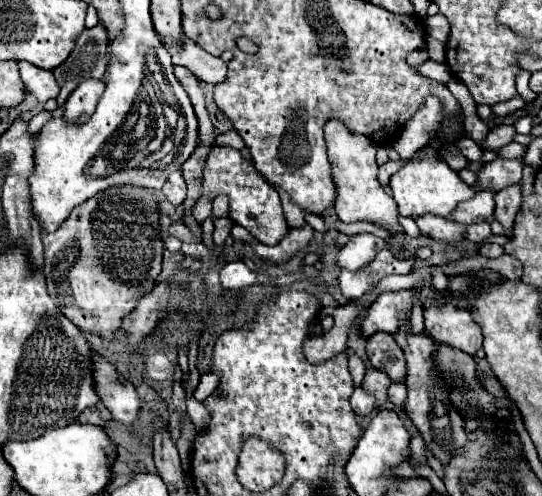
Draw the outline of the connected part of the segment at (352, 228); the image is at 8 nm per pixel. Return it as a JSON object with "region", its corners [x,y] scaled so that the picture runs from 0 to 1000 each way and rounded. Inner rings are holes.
{"region":[[[624,444],[618,460],[638,474],[653,474],[659,470],[675,468],[694,472],[694,476],[701,476],[701,480],[708,480],[708,484],[720,484],[720,476],[716,476],[716,472],[712,472],[708,464],[701,464],[701,460],[697,460],[697,456],[694,456],[692,452],[672,446],[635,452],[627,444]]]}

